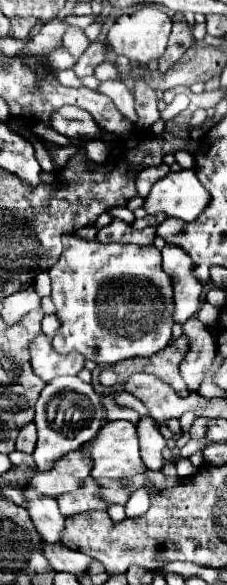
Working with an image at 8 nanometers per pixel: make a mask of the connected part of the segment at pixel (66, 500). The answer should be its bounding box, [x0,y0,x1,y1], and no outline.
[57,478,109,518]

